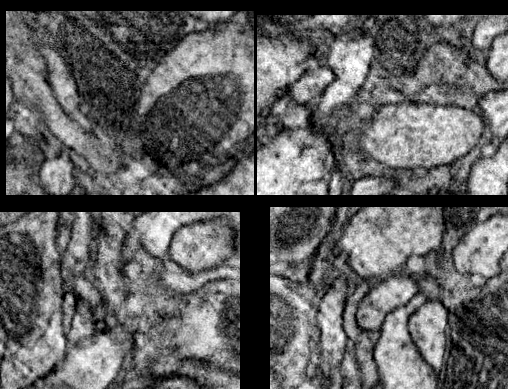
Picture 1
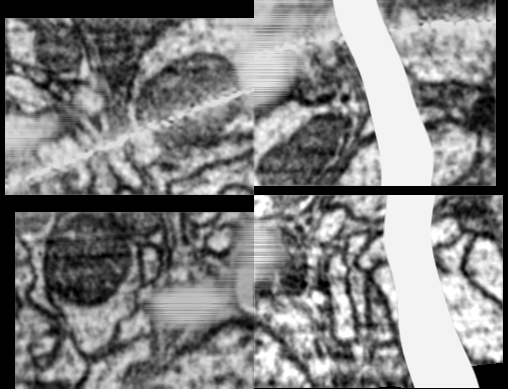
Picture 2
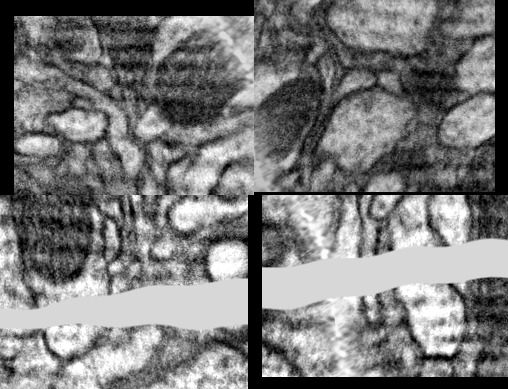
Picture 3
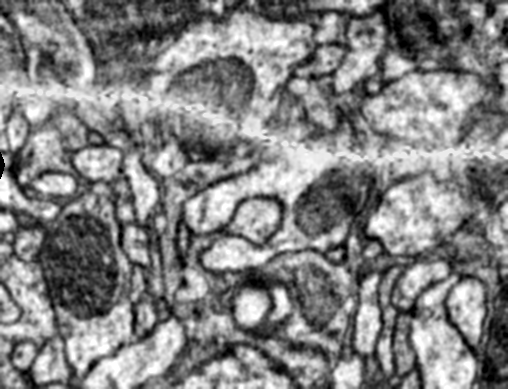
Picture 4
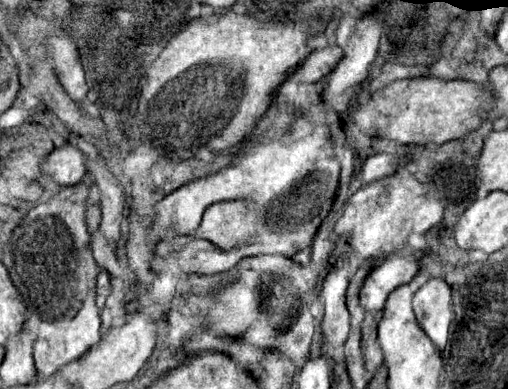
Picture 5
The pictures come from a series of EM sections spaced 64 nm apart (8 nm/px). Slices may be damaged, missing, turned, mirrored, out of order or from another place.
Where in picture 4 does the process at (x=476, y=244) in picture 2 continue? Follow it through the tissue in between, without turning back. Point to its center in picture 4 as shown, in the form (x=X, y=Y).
(x=466, y=306)

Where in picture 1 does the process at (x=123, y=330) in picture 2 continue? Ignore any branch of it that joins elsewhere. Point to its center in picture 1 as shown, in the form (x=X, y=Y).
(x=83, y=324)

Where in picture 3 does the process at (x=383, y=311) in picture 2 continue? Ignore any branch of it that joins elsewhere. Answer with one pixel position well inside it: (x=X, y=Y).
(x=393, y=315)

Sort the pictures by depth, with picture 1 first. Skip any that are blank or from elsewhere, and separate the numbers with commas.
1, 5, 4, 3, 2

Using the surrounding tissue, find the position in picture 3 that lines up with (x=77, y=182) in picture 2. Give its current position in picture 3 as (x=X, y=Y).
(x=74, y=159)

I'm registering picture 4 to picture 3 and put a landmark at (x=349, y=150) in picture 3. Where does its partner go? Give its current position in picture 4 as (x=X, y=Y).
(x=393, y=238)

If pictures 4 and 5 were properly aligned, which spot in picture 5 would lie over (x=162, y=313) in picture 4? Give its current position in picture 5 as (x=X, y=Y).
(x=129, y=318)

